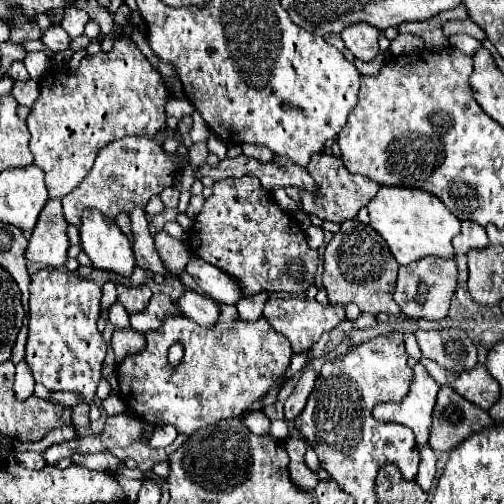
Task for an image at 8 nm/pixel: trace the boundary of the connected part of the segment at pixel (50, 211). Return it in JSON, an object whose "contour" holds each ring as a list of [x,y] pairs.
{"contour":[[[50,199],[42,209],[32,231],[26,259],[44,267],[62,267],[70,243],[66,237],[66,219],[62,217],[60,199]]]}

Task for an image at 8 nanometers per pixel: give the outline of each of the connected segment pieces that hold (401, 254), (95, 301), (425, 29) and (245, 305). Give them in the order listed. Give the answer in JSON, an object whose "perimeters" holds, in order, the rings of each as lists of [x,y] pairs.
{"perimeters":[[[[380,185],[376,197],[366,205],[370,213],[370,225],[386,239],[394,259],[400,265],[408,265],[420,257],[454,257],[452,237],[460,233],[458,217],[432,193],[410,187]]],[[[40,269],[30,283],[30,325],[28,325],[28,341],[26,341],[26,361],[30,363],[32,375],[36,383],[42,383],[54,391],[76,391],[86,403],[94,401],[96,387],[102,379],[102,361],[106,355],[106,343],[96,329],[96,321],[100,317],[100,297],[102,289],[90,281],[82,279],[74,273],[56,271],[56,269]]],[[[461,5],[456,9],[444,11],[438,15],[438,17],[432,17],[428,21],[412,21],[412,23],[402,23],[398,27],[400,33],[412,33],[412,35],[418,35],[424,39],[426,47],[428,49],[446,49],[448,41],[446,37],[442,35],[442,25],[448,21],[448,19],[466,19],[468,18],[467,9]]],[[[256,293],[256,295],[250,295],[250,297],[244,297],[242,301],[238,301],[236,309],[238,309],[238,315],[240,320],[256,321],[266,305],[266,301],[270,299],[268,293]]]]}

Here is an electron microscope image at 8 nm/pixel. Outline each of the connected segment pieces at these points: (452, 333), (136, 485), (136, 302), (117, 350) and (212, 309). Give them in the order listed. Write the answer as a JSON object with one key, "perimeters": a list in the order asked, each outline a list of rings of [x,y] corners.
{"perimeters":[[[[418,329],[414,335],[420,345],[422,357],[436,361],[444,369],[466,371],[476,365],[476,347],[460,329]]],[[[112,473],[114,477],[116,477],[116,480],[122,487],[122,490],[124,491],[124,494],[126,495],[126,498],[130,502],[135,502],[138,496],[138,492],[141,489],[143,485],[143,481],[141,480],[132,480],[132,479],[127,479],[121,476],[118,476],[115,473]]],[[[116,285],[118,287],[118,301],[126,307],[128,313],[136,313],[136,311],[142,311],[150,297],[152,297],[152,291],[148,285],[138,285],[138,287],[126,287],[126,285]]],[[[132,327],[126,329],[116,329],[112,335],[112,349],[116,355],[116,361],[120,361],[122,357],[134,353],[136,349],[140,349],[146,343],[144,335],[140,331],[134,331]]],[[[184,287],[182,297],[176,299],[176,307],[184,317],[196,321],[198,325],[214,325],[214,321],[218,319],[218,305],[210,297],[190,287]]]]}

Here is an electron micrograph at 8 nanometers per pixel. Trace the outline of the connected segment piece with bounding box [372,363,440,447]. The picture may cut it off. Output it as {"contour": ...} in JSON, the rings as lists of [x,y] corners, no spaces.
{"contour":[[[420,363],[412,367],[412,373],[414,377],[410,383],[410,391],[404,395],[404,399],[400,403],[378,403],[372,409],[372,415],[376,421],[396,421],[410,427],[416,435],[418,447],[424,447],[428,443],[430,417],[440,385],[426,373],[426,369]]]}

